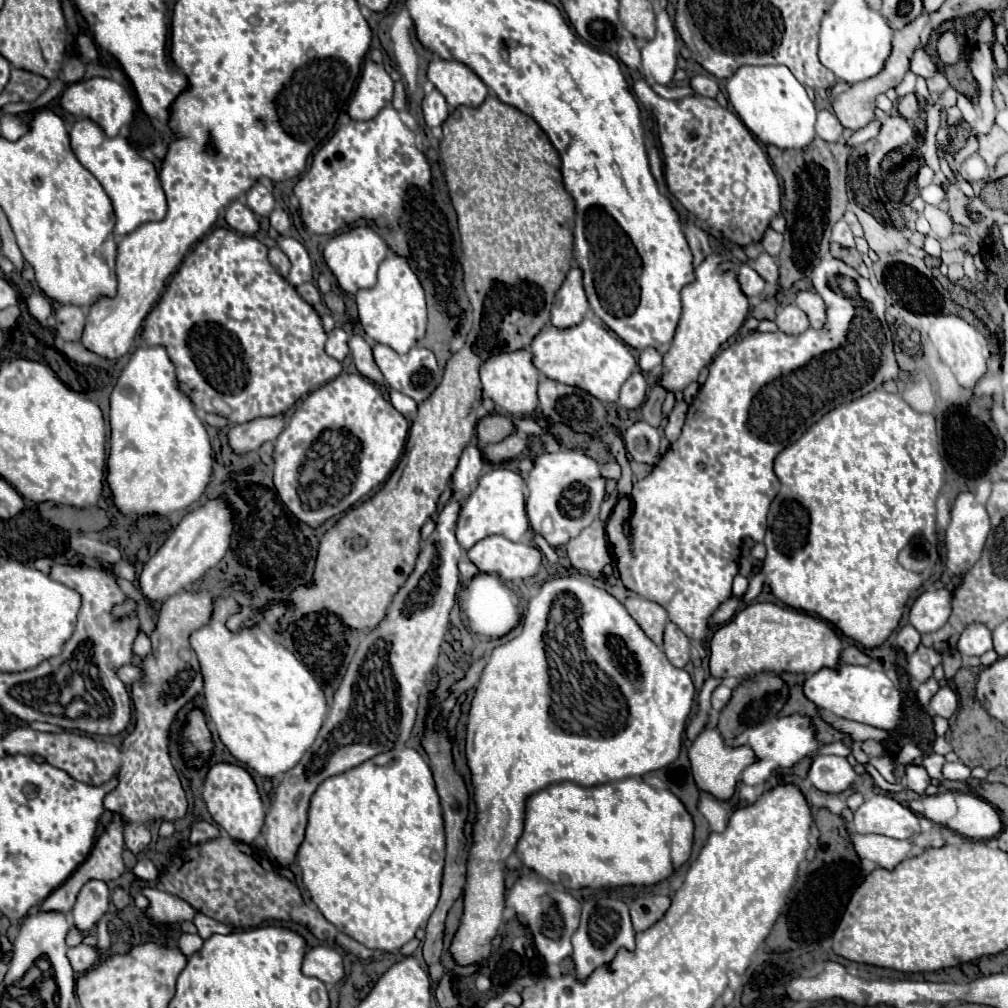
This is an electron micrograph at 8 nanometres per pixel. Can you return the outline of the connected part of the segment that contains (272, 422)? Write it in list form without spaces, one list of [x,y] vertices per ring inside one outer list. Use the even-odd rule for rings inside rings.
[[[260,417],[250,423],[234,425],[228,431],[228,445],[234,453],[246,455],[256,451],[264,441],[274,441],[284,427],[284,417]]]

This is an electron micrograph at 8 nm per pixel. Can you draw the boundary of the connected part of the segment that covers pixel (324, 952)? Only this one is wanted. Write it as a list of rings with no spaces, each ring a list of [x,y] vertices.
[[[324,945],[306,951],[302,961],[302,973],[320,979],[324,985],[336,985],[344,977],[344,965],[338,951]]]

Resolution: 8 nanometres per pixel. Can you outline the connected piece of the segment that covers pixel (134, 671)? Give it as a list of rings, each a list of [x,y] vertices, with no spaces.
[[[122,665],[122,667],[116,671],[116,675],[118,675],[118,679],[120,679],[126,687],[130,687],[134,681],[138,681],[138,679],[142,677],[142,669],[136,667],[136,665]]]

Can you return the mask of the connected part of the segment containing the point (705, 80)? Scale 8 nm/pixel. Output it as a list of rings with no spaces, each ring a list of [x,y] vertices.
[[[694,75],[690,79],[690,87],[694,89],[694,93],[698,93],[702,97],[716,97],[716,93],[718,93],[718,83],[710,75]]]

